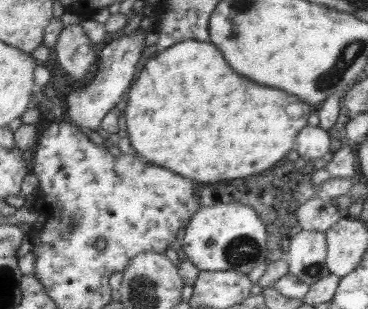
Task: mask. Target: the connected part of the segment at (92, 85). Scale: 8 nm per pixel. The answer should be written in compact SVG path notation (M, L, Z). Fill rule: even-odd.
M146 29L134 31L125 36L111 36L98 52L98 64L96 64L96 75L94 80L83 87L72 90L65 96L66 120L87 128L98 131L104 116L115 110L122 98L126 97L129 86L136 76L136 64L142 58L142 50L146 47Z

